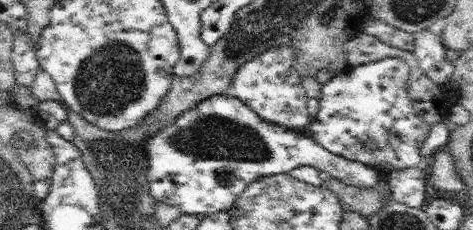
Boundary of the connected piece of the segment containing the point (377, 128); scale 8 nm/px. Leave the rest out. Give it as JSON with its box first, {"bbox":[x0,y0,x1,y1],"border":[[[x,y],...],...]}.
{"bbox":[306,58,430,170],"border":[[[387,58],[377,63],[367,63],[359,67],[347,67],[322,84],[319,112],[307,125],[306,132],[325,149],[335,155],[364,164],[380,163],[393,170],[416,167],[421,161],[421,149],[427,139],[430,127],[415,111],[407,88],[410,76],[409,64],[403,59]]]}

